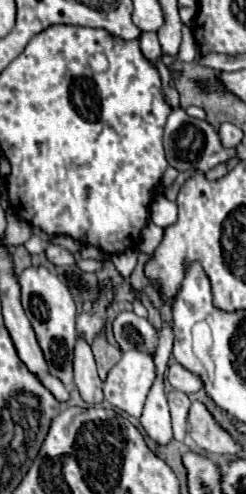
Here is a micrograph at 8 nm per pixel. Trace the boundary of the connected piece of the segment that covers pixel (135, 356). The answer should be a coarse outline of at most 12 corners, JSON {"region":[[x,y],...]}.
{"region":[[124,352],[104,380],[104,398],[140,416],[156,380],[152,356]]}

